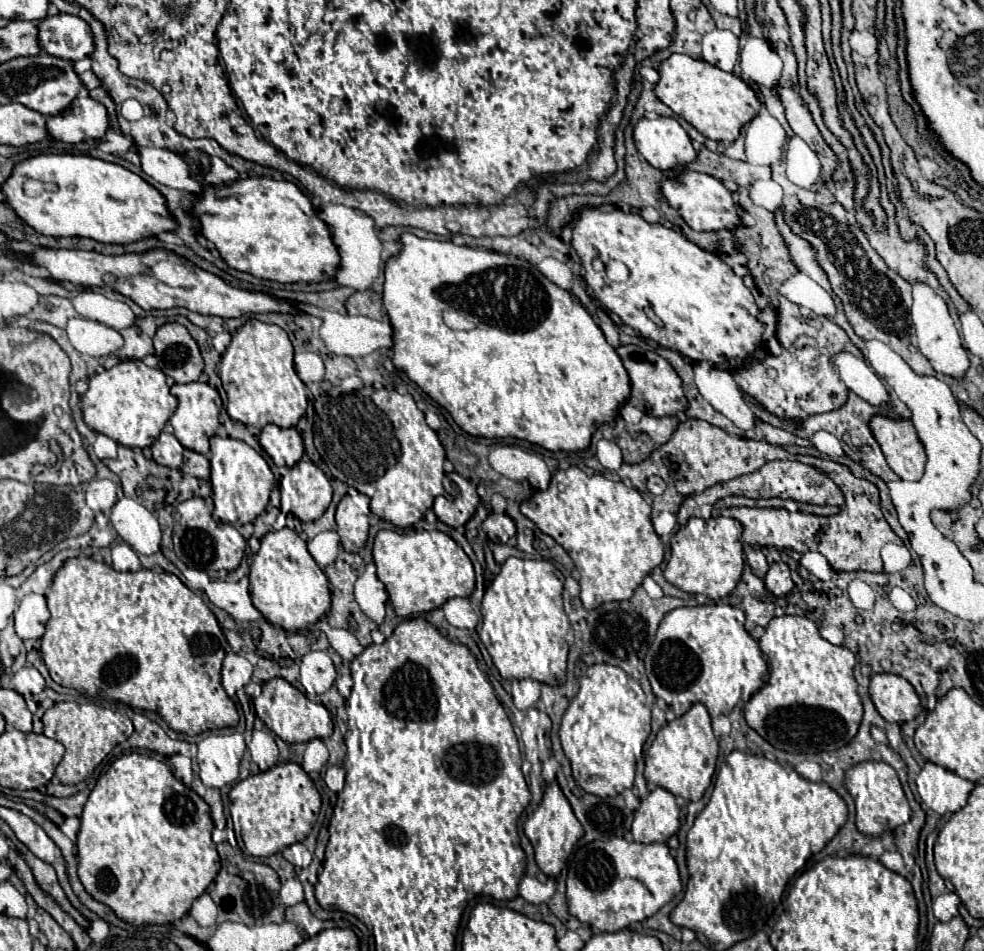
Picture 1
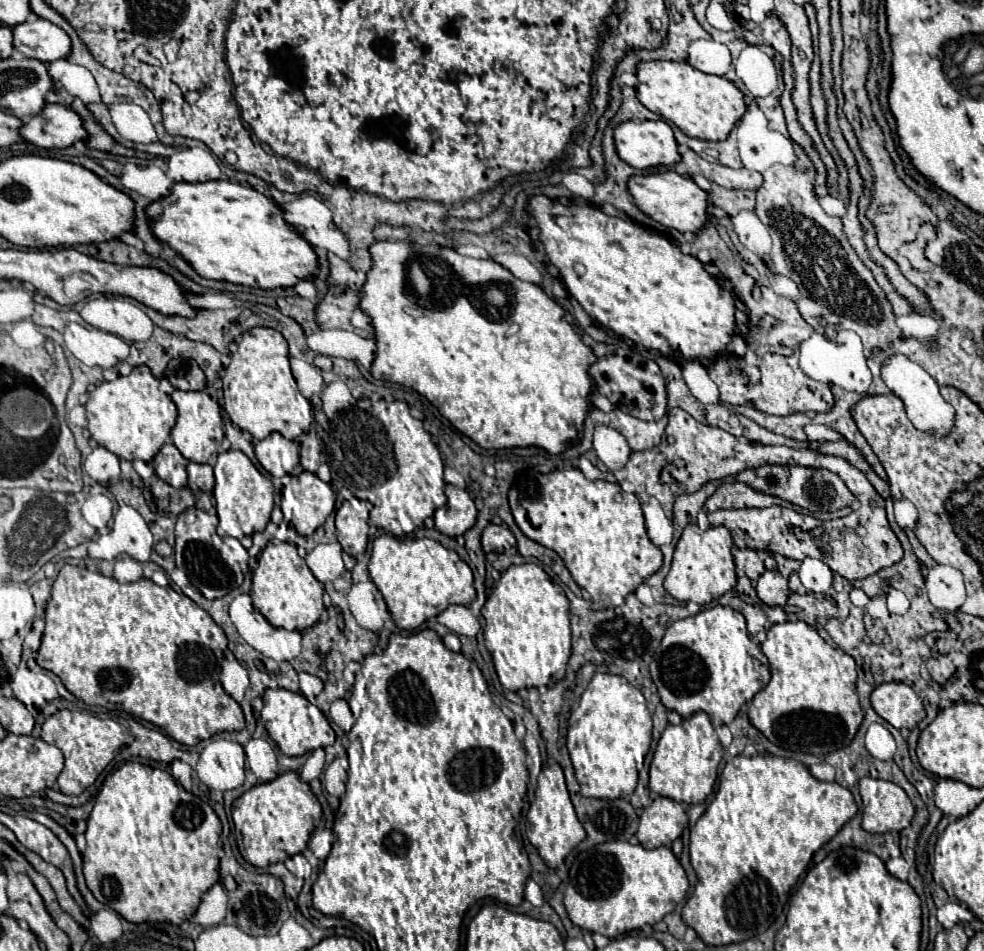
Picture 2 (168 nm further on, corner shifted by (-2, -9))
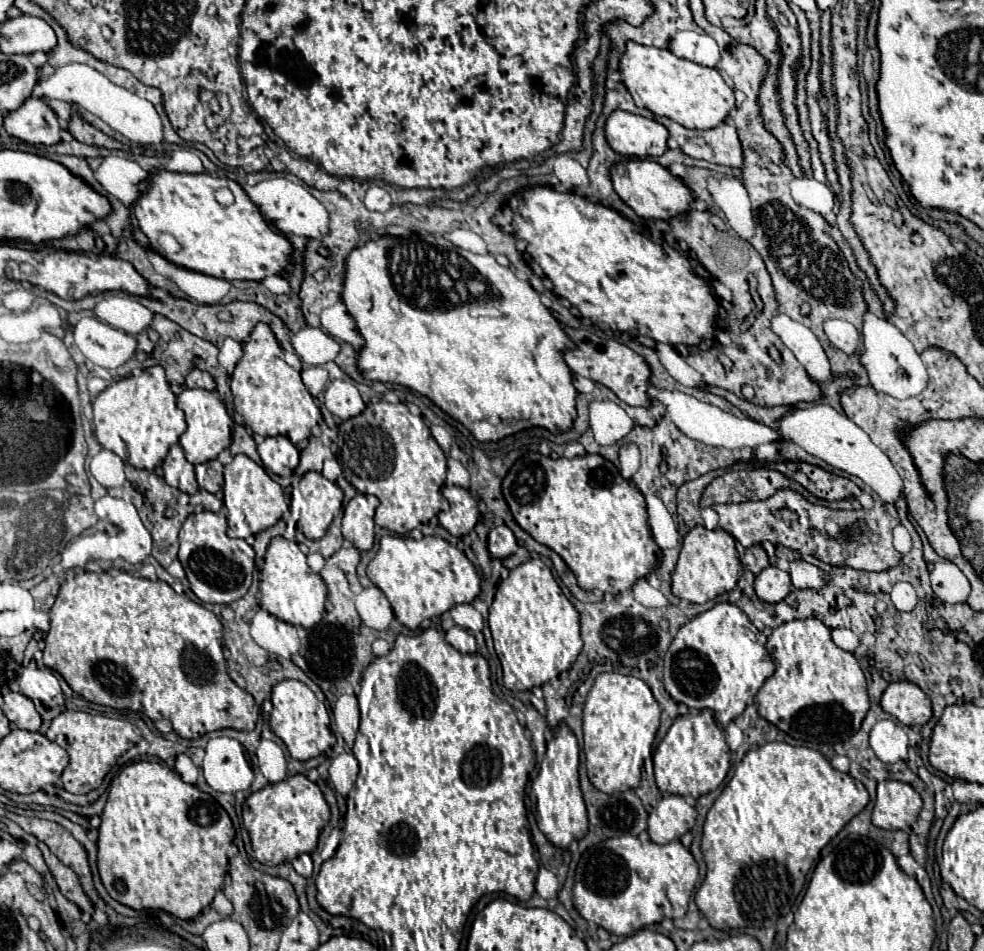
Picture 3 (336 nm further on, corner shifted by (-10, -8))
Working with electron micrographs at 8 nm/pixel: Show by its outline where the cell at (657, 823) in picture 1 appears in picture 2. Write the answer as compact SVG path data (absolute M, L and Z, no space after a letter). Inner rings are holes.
M657 797L649 807L643 809L635 835L645 849L655 849L661 845L671 847L671 843L681 837L685 827L687 813L681 803L667 797Z

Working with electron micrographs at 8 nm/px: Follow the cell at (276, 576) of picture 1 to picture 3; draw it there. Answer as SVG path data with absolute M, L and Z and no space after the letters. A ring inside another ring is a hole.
M283 536L273 538L267 548L265 564L261 570L261 582L259 582L261 608L265 608L269 614L293 626L311 628L321 620L325 612L325 600L327 600L327 586L323 578L307 566L307 558L299 550L297 542L285 540Z

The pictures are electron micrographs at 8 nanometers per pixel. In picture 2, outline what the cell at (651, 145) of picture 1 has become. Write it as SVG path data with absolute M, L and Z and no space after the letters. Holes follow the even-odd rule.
M627 121L615 129L619 157L635 169L675 165L681 161L673 129L665 121Z

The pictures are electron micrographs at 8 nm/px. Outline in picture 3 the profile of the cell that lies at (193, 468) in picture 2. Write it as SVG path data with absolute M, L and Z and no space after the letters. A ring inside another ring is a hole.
M217 460L205 462L205 464L197 464L195 472L197 472L197 482L199 488L211 492L211 494L219 494L223 488L223 466Z

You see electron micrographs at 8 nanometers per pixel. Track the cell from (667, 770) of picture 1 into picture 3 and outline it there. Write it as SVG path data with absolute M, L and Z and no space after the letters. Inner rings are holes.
M701 710L695 716L685 714L675 718L673 726L659 742L653 754L653 768L655 768L655 782L661 792L679 794L679 796L693 796L699 798L707 792L719 788L729 772L729 746L725 742L725 732L715 720L713 712Z

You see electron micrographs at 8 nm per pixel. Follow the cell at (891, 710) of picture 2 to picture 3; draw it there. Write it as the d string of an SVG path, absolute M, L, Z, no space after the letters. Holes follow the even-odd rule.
M893 682L881 698L881 708L905 726L923 726L931 718L931 700L913 682Z

